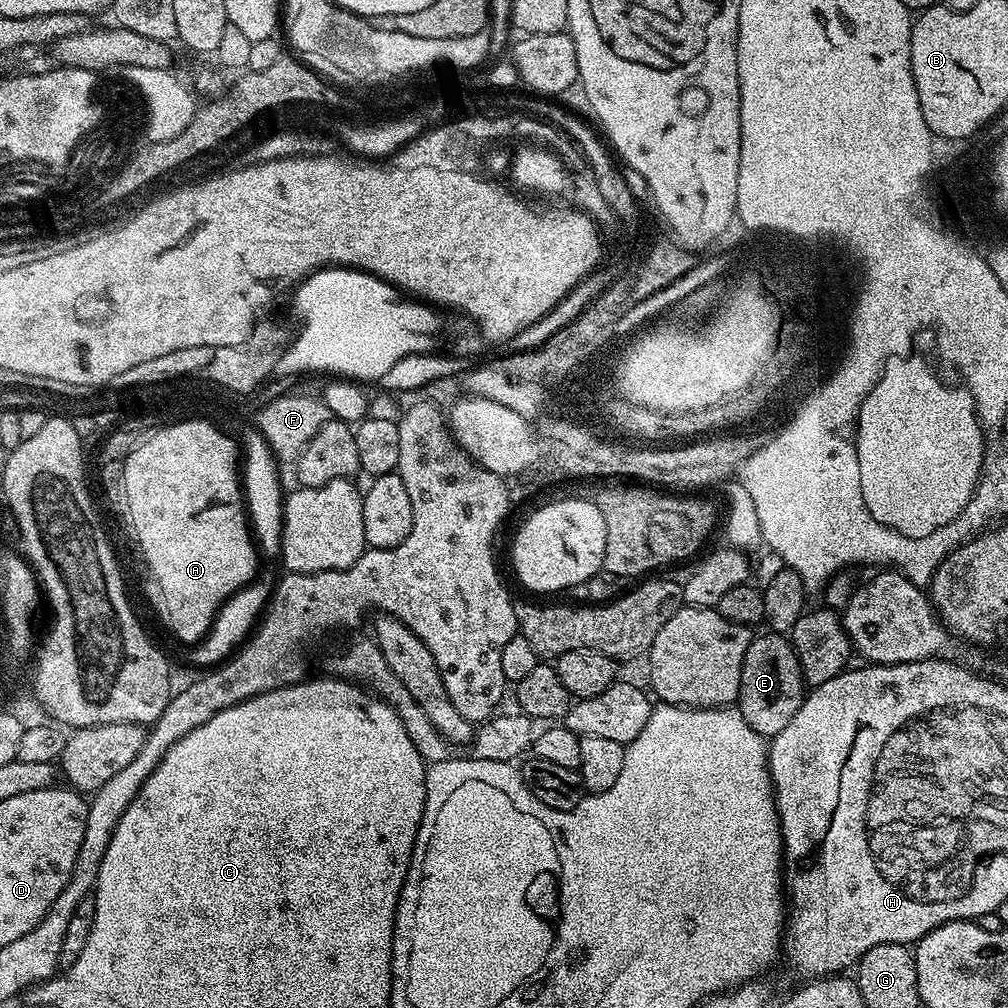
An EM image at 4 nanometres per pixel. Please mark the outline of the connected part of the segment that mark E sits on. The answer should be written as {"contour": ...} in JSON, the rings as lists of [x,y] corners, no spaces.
{"contour":[[[784,634],[767,635],[757,635],[746,650],[738,707],[751,728],[758,730],[758,734],[765,738],[771,738],[789,724],[794,714],[798,714],[806,695],[806,685],[791,639]]]}

